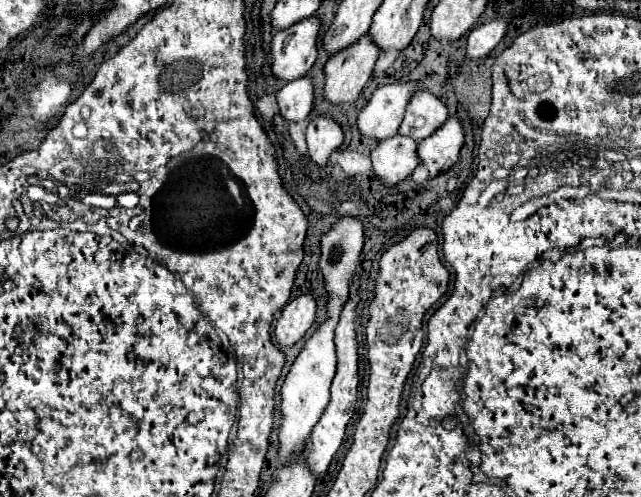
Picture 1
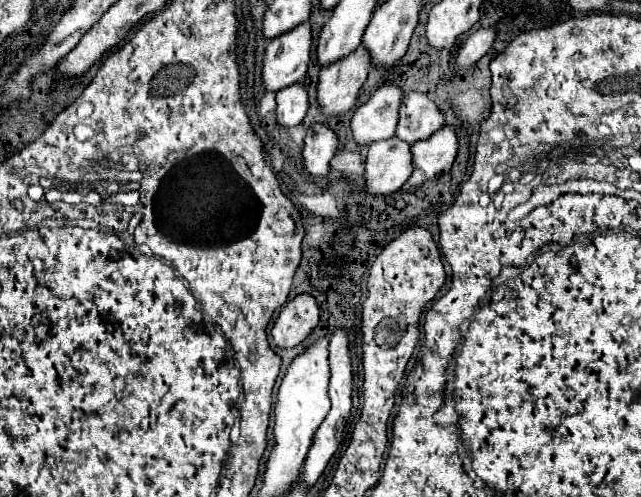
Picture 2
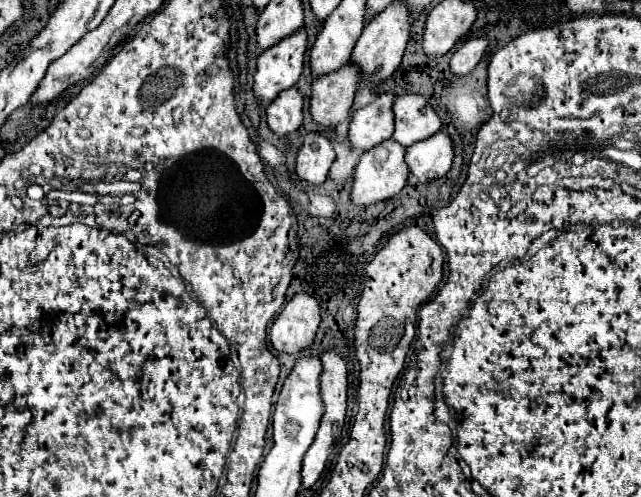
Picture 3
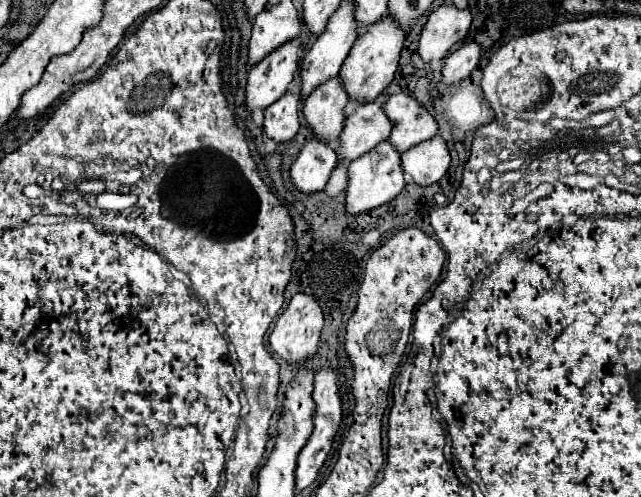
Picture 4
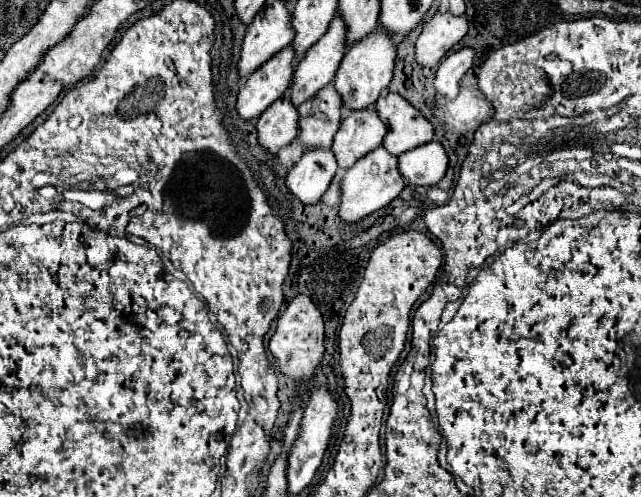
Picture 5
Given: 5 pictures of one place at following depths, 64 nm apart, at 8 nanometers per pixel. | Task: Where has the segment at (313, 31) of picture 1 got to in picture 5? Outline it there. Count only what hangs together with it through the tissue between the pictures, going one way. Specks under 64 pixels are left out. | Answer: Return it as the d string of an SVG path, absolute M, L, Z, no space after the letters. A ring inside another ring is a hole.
M288 46L254 70L238 92L236 110L244 120L260 116L272 102L284 96L294 74L294 58Z

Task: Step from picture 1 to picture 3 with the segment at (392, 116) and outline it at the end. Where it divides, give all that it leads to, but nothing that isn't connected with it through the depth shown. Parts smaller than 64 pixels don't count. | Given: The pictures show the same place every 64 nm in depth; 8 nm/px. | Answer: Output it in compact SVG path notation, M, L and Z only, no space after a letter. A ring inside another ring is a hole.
M386 90L376 96L374 102L358 108L352 114L348 126L348 140L354 150L370 150L372 146L392 138L394 118L392 118L392 102L396 100L396 92Z

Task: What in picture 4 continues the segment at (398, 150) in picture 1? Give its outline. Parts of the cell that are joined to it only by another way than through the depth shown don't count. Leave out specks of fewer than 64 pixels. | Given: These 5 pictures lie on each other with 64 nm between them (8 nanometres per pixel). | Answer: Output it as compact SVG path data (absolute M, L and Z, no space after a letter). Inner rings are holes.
M386 140L380 142L372 152L366 152L364 156L352 160L348 168L348 190L346 190L346 210L350 214L366 212L372 208L378 208L392 198L396 198L404 188L404 170L400 162L400 152Z

